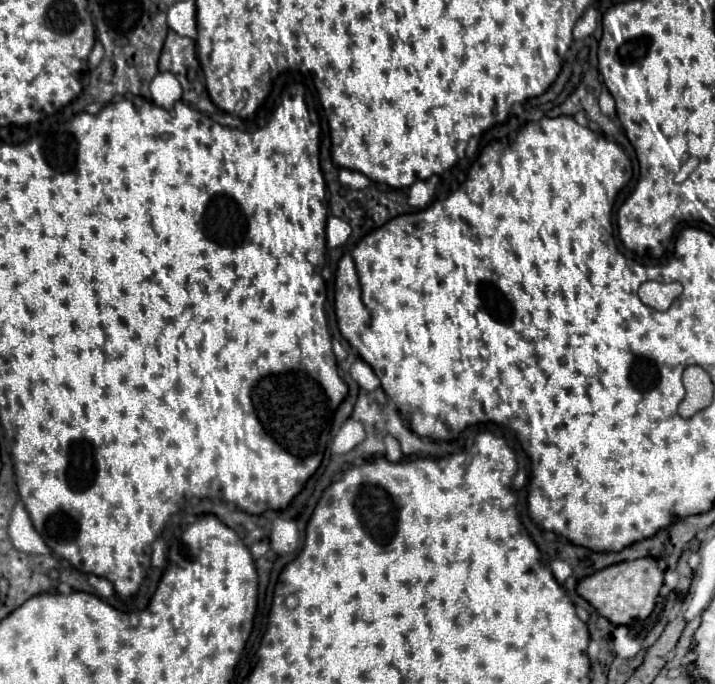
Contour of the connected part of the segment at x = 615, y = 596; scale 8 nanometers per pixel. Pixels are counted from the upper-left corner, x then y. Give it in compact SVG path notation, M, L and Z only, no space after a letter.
M652 556L626 560L602 568L578 582L578 594L590 602L600 616L608 618L612 624L630 624L632 620L646 620L656 604L656 596L664 584L664 572Z

